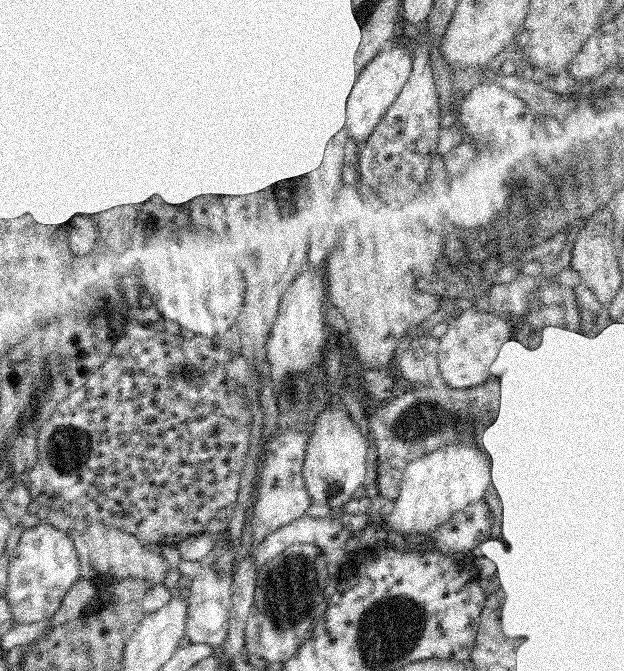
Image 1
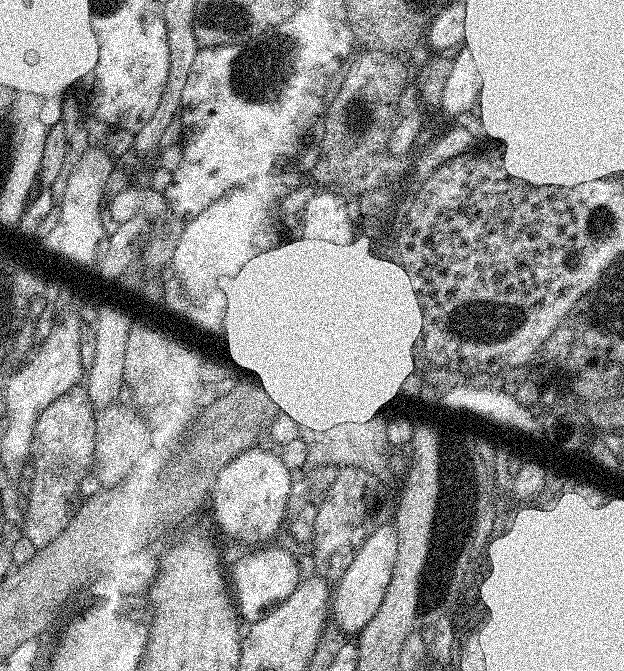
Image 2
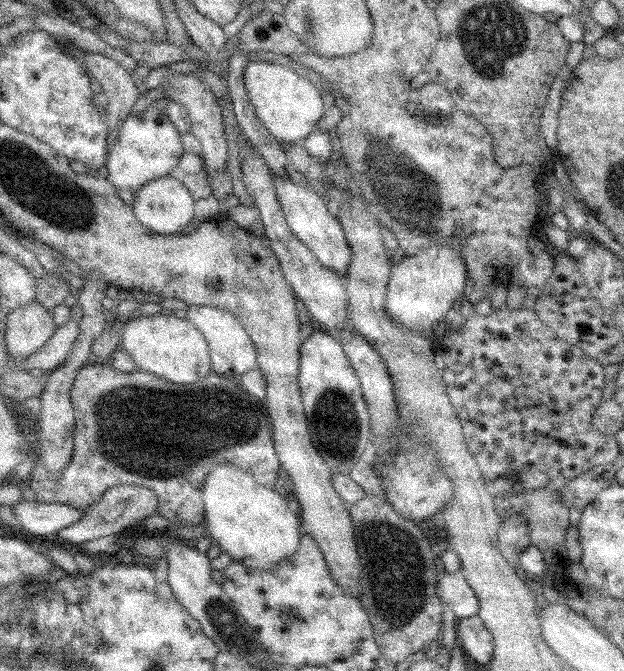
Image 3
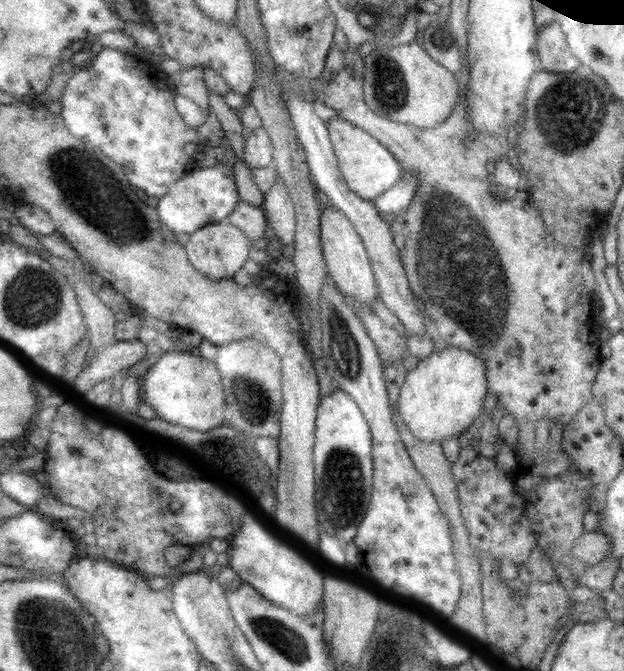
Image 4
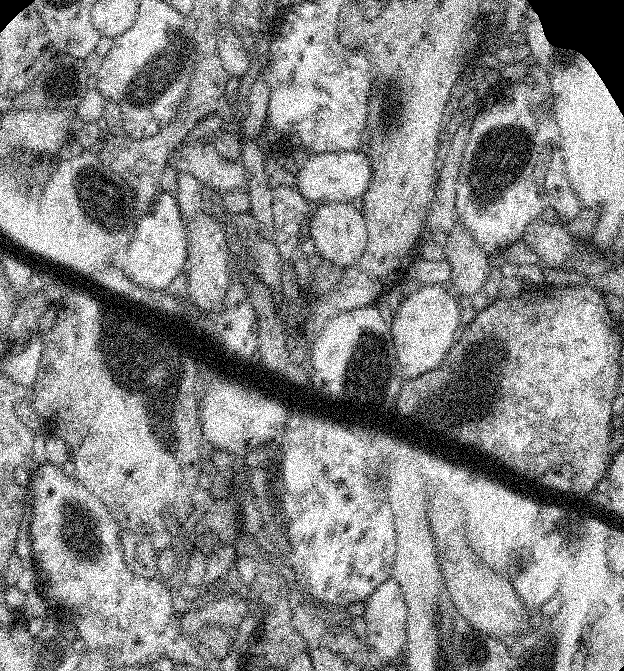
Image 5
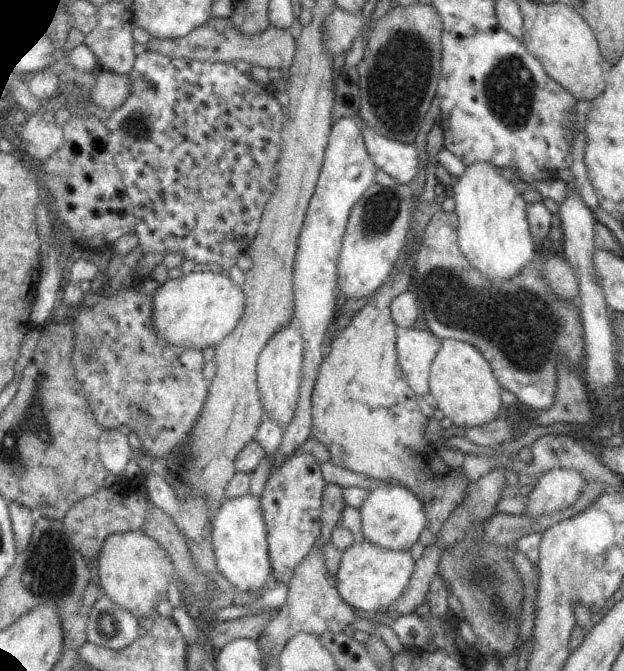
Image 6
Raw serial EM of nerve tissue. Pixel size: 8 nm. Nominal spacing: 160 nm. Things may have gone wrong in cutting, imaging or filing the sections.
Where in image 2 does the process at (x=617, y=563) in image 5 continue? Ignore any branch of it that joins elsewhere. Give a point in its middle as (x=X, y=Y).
(x=240, y=1)

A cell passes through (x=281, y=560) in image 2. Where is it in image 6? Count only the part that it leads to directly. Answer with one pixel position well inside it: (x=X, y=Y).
(x=371, y=578)

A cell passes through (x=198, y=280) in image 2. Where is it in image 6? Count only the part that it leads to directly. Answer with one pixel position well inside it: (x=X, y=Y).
(x=495, y=236)

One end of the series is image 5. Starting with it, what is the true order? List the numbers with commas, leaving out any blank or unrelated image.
5, 4, 3, 6, 1, 2

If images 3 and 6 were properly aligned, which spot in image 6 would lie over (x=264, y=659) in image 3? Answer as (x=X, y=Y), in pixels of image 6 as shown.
(x=557, y=74)

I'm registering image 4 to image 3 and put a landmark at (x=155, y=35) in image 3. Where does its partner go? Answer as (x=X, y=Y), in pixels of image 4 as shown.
(x=240, y=73)

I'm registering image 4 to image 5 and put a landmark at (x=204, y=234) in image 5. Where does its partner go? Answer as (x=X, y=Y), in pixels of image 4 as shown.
(x=321, y=184)

